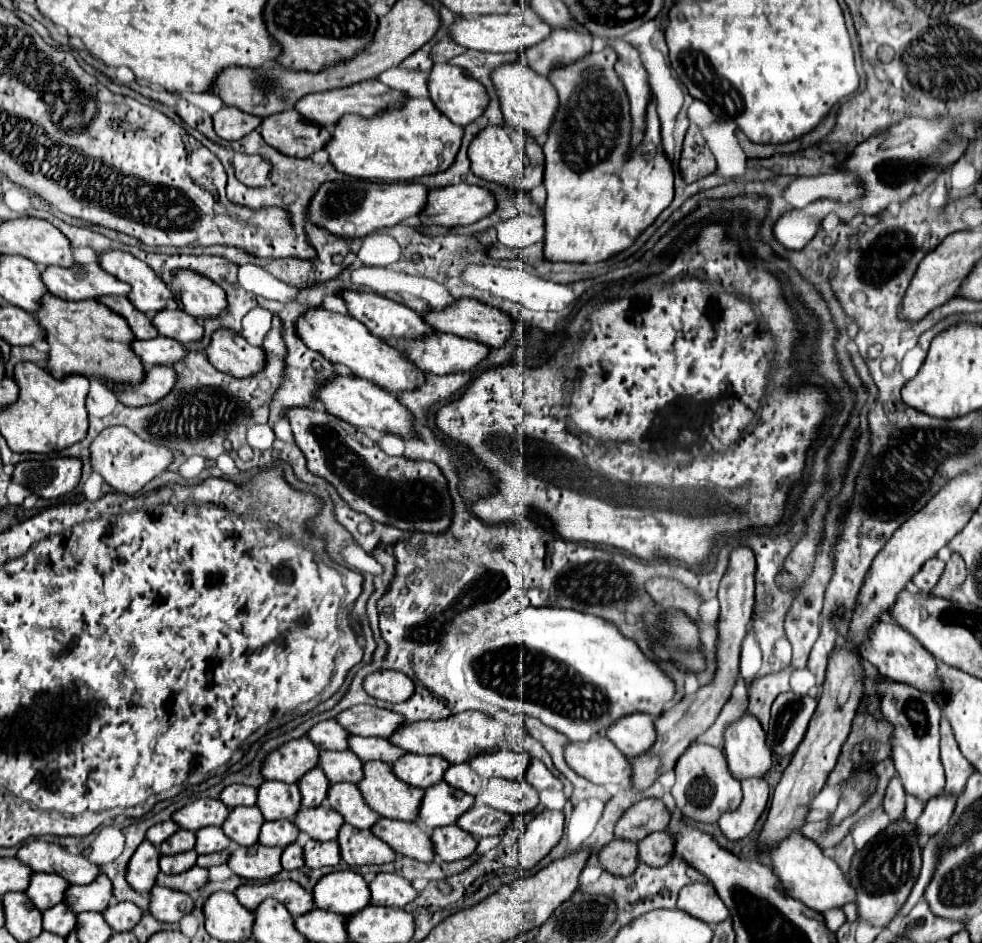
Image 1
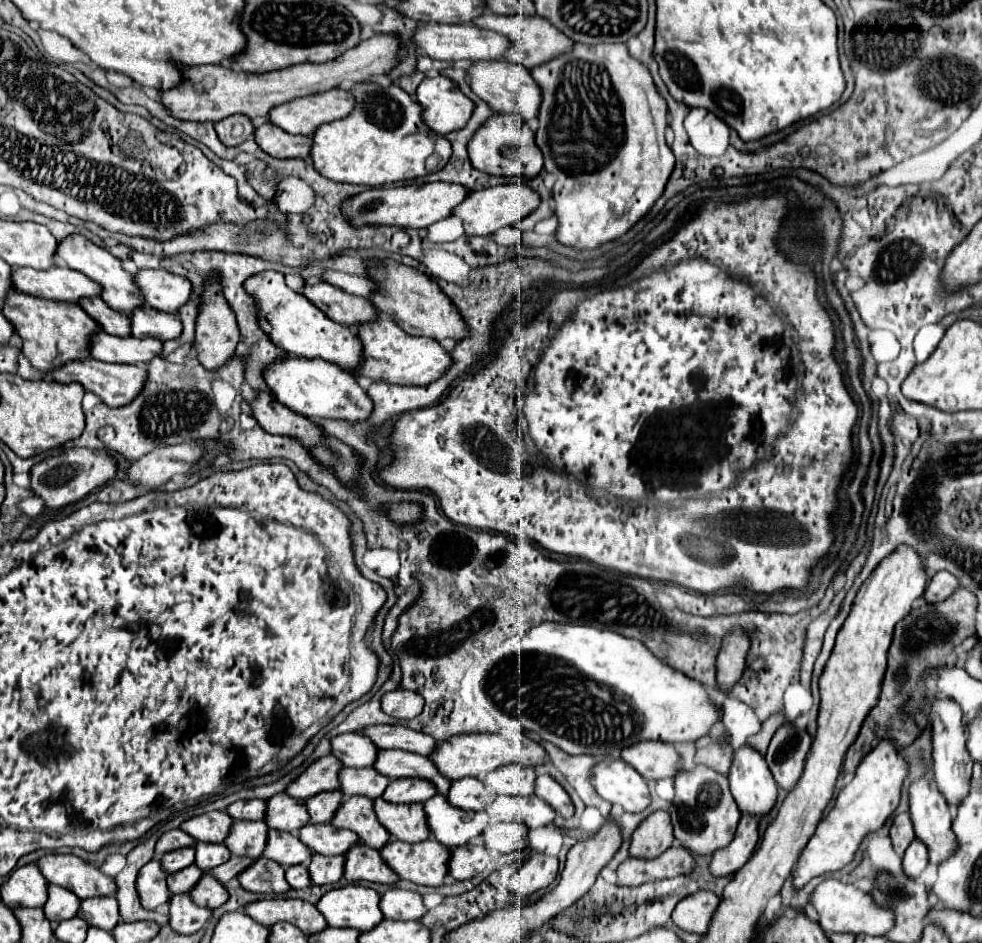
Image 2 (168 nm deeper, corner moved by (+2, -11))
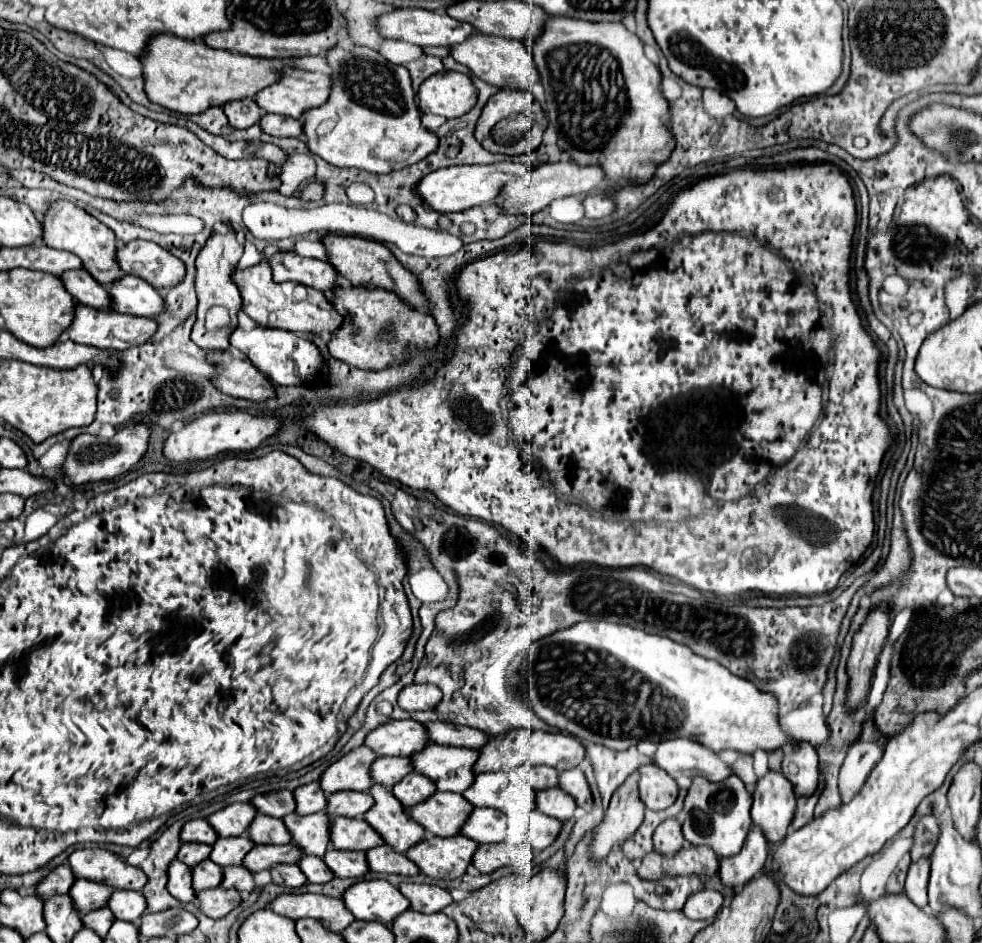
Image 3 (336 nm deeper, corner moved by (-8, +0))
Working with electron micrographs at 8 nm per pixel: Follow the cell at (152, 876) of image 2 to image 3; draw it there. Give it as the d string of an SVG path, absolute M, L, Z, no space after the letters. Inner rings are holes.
M173 860L167 868L167 890L179 902L195 900L195 890L191 886L191 870L179 860Z

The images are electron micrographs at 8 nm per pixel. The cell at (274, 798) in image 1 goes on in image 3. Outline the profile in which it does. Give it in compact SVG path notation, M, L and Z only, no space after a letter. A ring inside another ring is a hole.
M311 782L311 784L305 784L305 786L299 786L293 790L293 796L297 800L297 808L295 812L305 816L305 814L313 814L313 812L321 812L327 804L327 798L325 794L321 792L319 784L317 782Z

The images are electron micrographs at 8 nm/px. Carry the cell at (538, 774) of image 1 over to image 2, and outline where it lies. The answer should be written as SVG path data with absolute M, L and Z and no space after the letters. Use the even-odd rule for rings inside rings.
M543 773L537 777L535 781L535 795L543 801L547 801L563 819L569 819L573 817L575 813L575 807L567 795L567 791L549 775L549 773Z

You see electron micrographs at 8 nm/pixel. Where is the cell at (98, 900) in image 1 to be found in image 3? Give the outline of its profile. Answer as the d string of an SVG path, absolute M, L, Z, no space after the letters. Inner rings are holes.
M115 890L113 896L109 898L107 908L113 912L115 918L133 922L139 920L145 912L145 898L141 892L133 892L133 890Z

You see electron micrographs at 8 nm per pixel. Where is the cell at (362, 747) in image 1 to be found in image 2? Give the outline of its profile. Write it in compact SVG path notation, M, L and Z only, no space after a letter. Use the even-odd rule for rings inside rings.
M381 751L379 759L375 761L375 769L389 779L405 779L405 777L419 777L437 787L439 795L447 795L451 781L445 779L433 761L425 755L411 753L411 751Z

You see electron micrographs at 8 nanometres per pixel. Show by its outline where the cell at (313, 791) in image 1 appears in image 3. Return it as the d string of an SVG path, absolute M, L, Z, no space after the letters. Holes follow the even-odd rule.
M335 792L327 796L327 808L324 811L329 816L357 818L365 814L371 806L373 798L367 792Z

